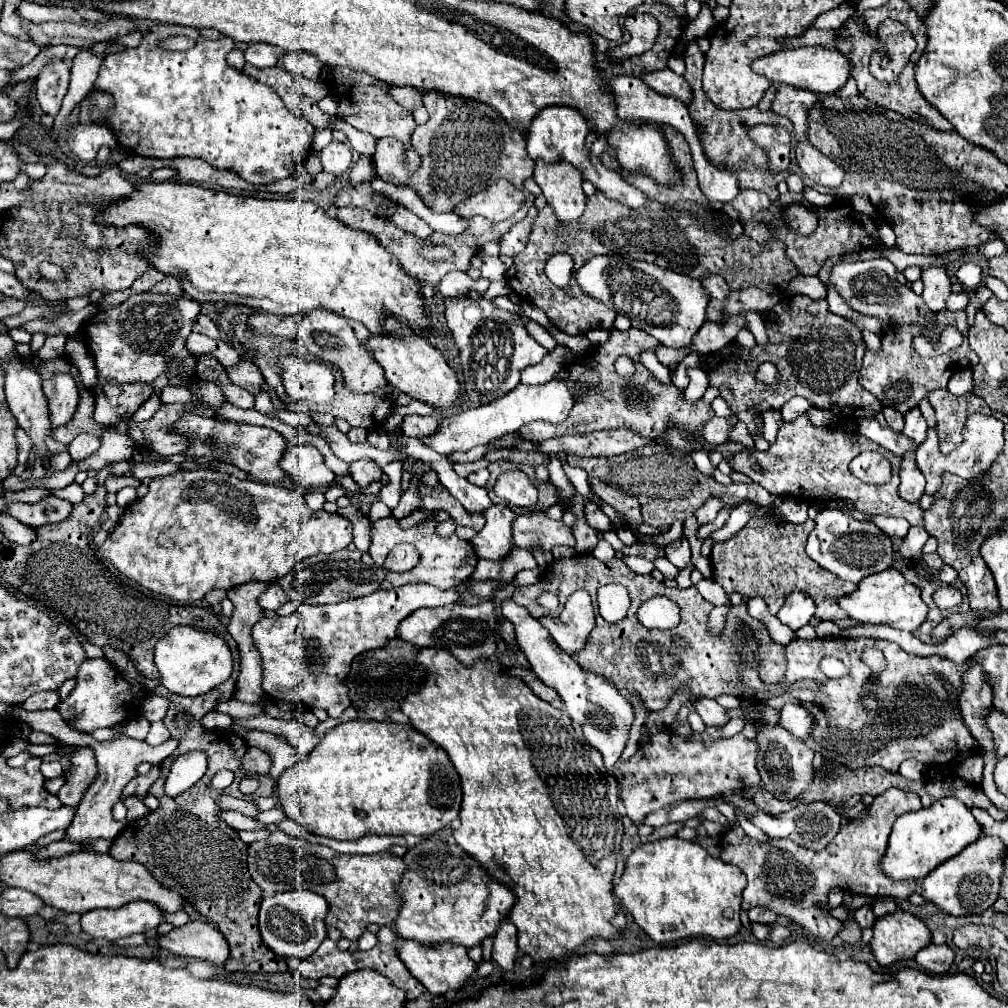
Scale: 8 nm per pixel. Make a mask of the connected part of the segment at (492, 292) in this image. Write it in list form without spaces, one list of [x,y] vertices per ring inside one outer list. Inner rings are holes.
[[[504,279],[491,283],[488,290],[485,293],[482,293],[482,298],[492,300],[498,296],[507,296],[511,292],[510,286],[508,286],[508,283]]]

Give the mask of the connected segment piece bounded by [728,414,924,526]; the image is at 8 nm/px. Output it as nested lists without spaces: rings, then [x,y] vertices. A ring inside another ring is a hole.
[[[808,414],[798,416],[792,422],[782,422],[776,434],[776,442],[770,444],[766,452],[758,452],[756,448],[744,448],[740,454],[734,454],[728,464],[732,470],[746,474],[752,478],[752,482],[758,482],[762,488],[766,488],[774,496],[792,496],[800,502],[806,502],[810,506],[824,504],[830,500],[850,500],[854,502],[856,510],[860,510],[866,520],[872,516],[900,516],[910,522],[910,526],[924,526],[924,510],[920,504],[908,504],[898,496],[898,468],[900,460],[892,452],[886,452],[886,448],[874,444],[866,436],[862,436],[858,430],[852,428],[840,428],[840,426],[812,426],[808,420]],[[864,450],[876,450],[880,452],[890,464],[892,464],[892,480],[884,486],[864,484],[852,472],[848,470],[848,464],[856,454]],[[754,462],[758,462],[766,472],[756,474]]]

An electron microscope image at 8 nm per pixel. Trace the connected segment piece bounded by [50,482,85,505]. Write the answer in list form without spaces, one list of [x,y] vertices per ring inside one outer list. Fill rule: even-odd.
[[[73,482],[63,489],[51,490],[50,494],[58,498],[68,500],[73,505],[80,503],[85,496],[82,486],[76,482]]]

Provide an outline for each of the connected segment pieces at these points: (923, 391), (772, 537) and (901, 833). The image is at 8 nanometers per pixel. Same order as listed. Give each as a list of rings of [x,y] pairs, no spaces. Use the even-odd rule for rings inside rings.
[[[890,326],[882,338],[882,350],[878,354],[866,352],[860,368],[860,384],[872,392],[882,406],[898,408],[900,414],[914,408],[928,392],[946,388],[950,378],[950,364],[938,366],[938,360],[922,358],[912,348],[912,338],[922,332],[916,326]]]
[[[768,514],[764,518],[752,518],[738,534],[734,534],[730,540],[722,542],[722,544],[716,544],[712,548],[712,554],[710,554],[710,562],[712,562],[712,578],[728,592],[736,592],[740,594],[742,598],[754,598],[754,596],[760,596],[766,604],[768,604],[768,610],[770,614],[776,614],[786,596],[790,592],[794,592],[794,588],[798,590],[804,590],[808,592],[816,604],[816,612],[814,617],[818,620],[834,620],[834,618],[848,618],[846,612],[838,606],[838,598],[850,594],[856,590],[856,584],[850,584],[850,582],[844,582],[844,580],[838,580],[832,572],[826,572],[824,568],[820,568],[818,564],[814,564],[808,554],[804,552],[804,546],[806,546],[806,538],[808,538],[808,532],[814,528],[814,520],[806,520],[804,524],[790,524],[782,518],[778,518],[776,514]]]
[[[956,798],[936,800],[930,808],[922,808],[918,812],[902,814],[892,828],[886,856],[882,860],[882,870],[894,880],[916,878],[922,880],[944,860],[960,854],[968,844],[980,840],[984,836],[982,826],[972,816],[970,808]]]

